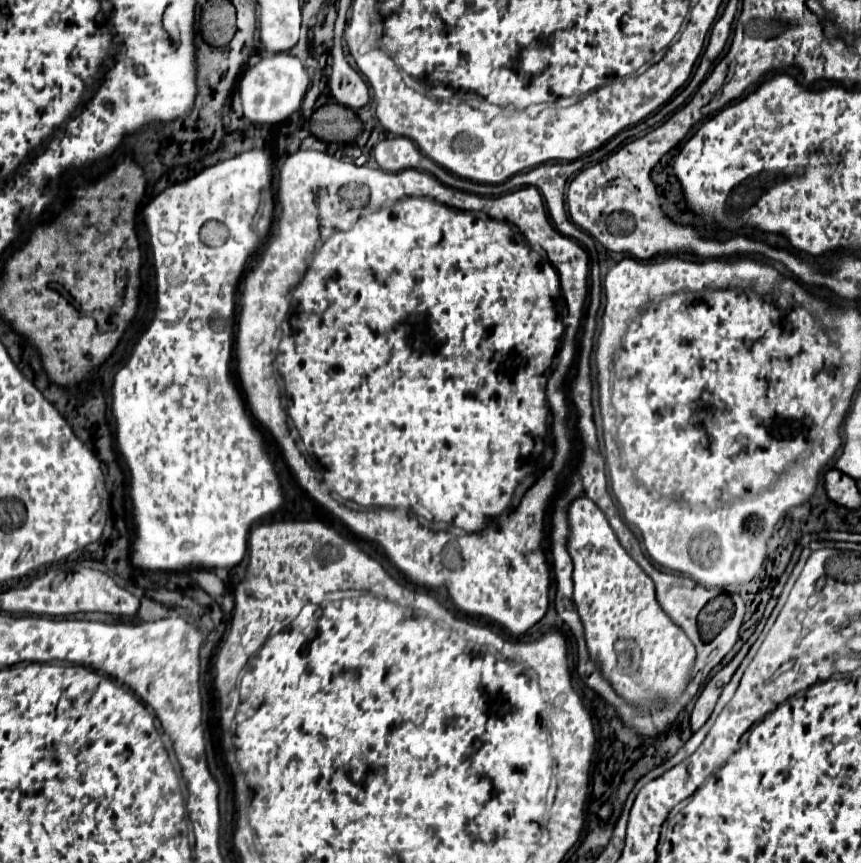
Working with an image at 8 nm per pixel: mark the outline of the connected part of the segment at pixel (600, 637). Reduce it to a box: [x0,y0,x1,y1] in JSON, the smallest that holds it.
[568,497,696,707]

